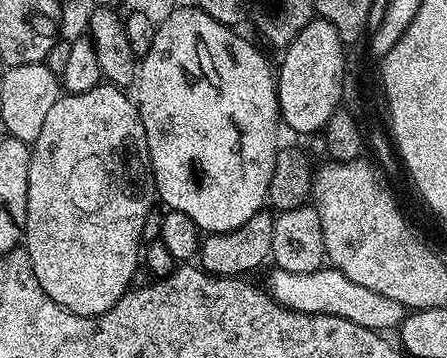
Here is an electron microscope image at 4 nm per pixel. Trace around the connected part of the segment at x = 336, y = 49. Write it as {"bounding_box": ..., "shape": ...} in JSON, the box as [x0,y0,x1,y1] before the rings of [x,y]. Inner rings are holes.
{"bounding_box":[276,18,346,132],"shape":[[[314,18],[299,30],[299,34],[284,49],[281,68],[276,69],[277,105],[284,127],[293,132],[317,132],[324,129],[327,118],[342,103],[341,89],[344,78],[346,45],[339,38],[339,30],[331,22]]]}

